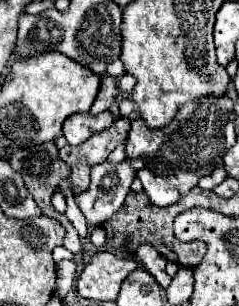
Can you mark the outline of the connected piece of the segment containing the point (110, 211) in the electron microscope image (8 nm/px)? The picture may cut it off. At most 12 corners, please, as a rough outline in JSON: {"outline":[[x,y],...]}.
{"outline":[[143,158],[93,166],[75,204],[101,226],[123,206]]}

